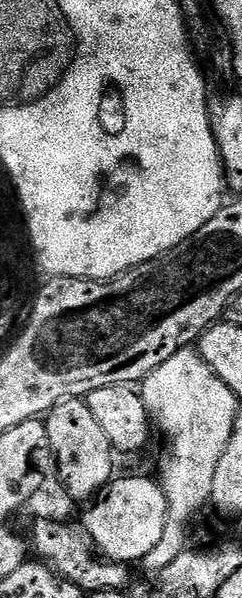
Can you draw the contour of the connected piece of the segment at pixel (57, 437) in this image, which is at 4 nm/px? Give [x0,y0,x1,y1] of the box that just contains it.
[45,399,115,501]

